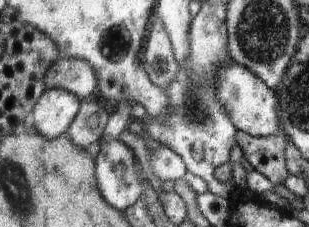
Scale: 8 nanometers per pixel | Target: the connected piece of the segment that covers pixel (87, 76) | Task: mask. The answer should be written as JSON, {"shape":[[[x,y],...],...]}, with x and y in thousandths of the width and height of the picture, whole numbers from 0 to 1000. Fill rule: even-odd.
{"shape":[[[194,256],[152,308],[142,379],[149,396],[214,392],[269,449],[269,432],[282,432],[307,396],[307,379],[317,379],[311,330],[301,291],[278,269]]]}

